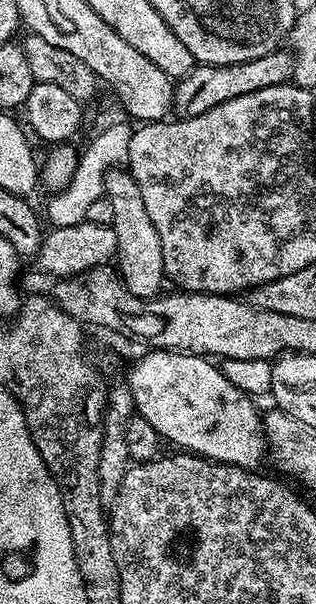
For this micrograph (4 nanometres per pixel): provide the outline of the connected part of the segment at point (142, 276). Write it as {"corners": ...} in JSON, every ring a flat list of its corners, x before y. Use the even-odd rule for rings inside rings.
{"corners":[[108,168,104,176,104,196,108,203,112,203,113,227,118,244,117,272,132,295,153,297,161,290,158,288,166,277,162,244,160,235,156,235,156,227,152,227,152,215,148,215,148,207,144,207,144,195,140,195,140,187,129,168]]}

